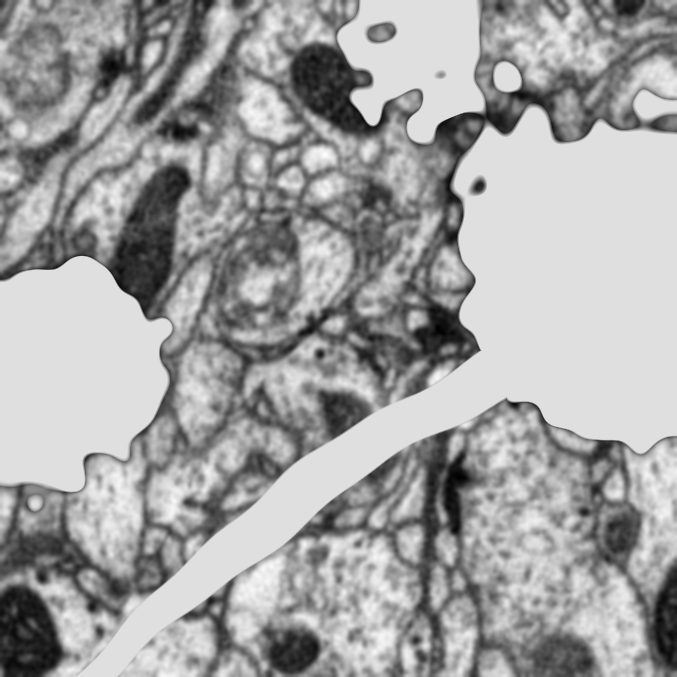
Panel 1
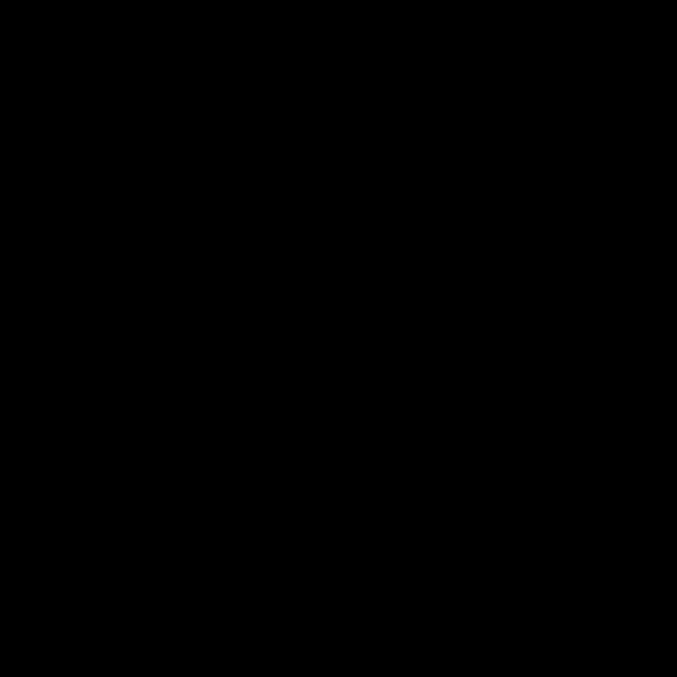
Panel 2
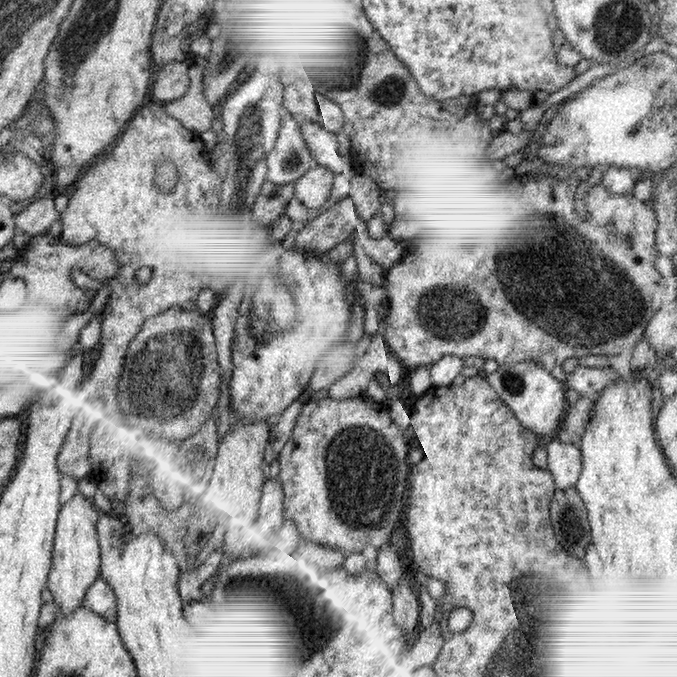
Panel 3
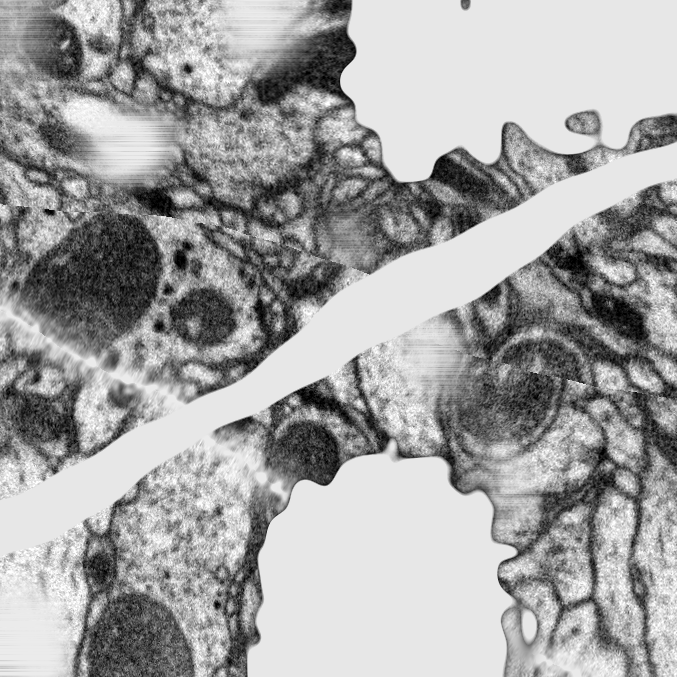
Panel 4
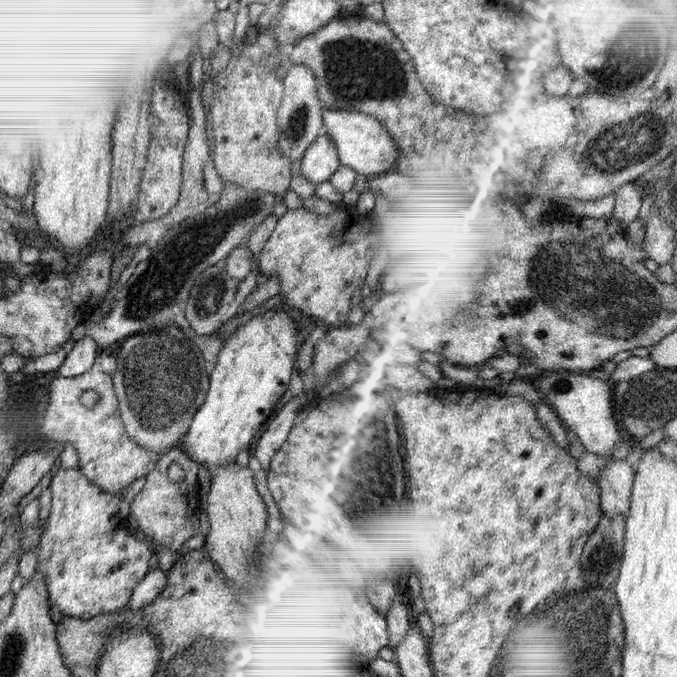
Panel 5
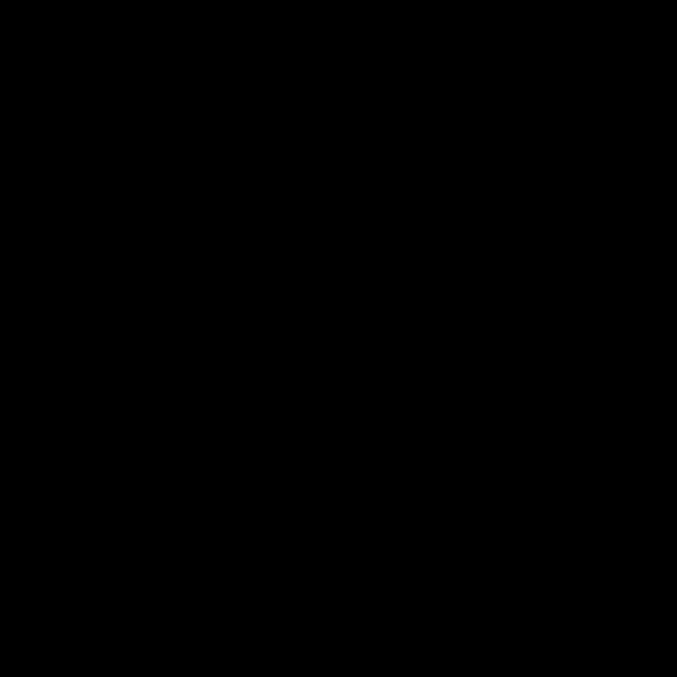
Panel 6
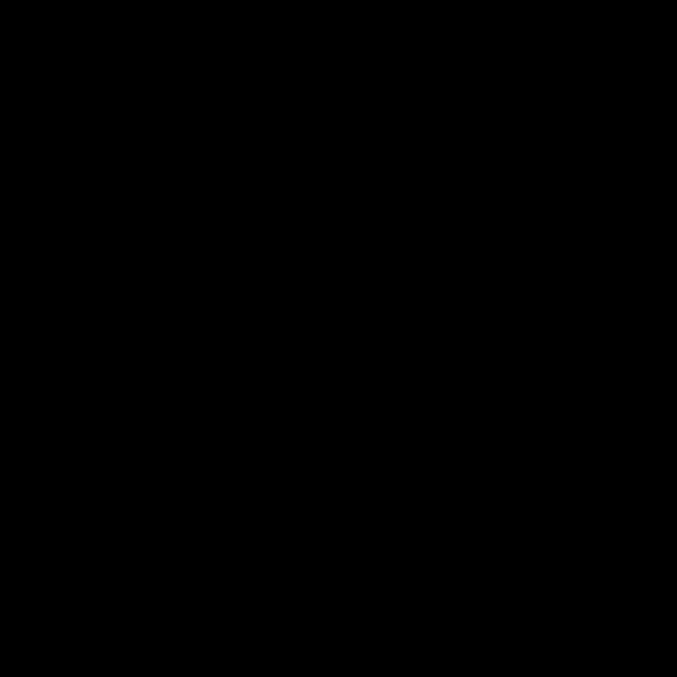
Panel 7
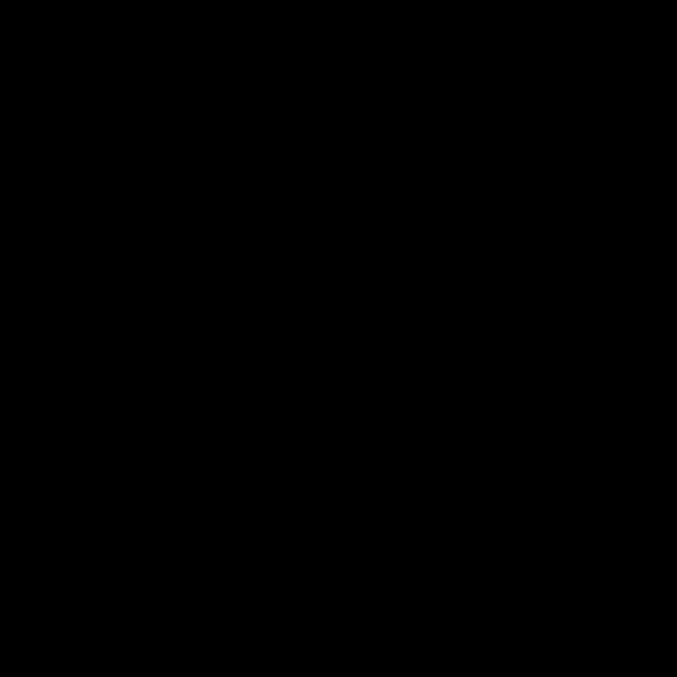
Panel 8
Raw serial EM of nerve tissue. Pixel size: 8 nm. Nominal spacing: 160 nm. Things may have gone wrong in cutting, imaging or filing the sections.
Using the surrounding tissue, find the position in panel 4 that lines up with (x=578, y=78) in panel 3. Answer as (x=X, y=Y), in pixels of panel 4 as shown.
(x=91, y=87)

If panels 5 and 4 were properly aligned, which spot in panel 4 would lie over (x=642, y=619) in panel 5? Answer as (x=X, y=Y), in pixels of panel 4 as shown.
(x=70, y=639)

